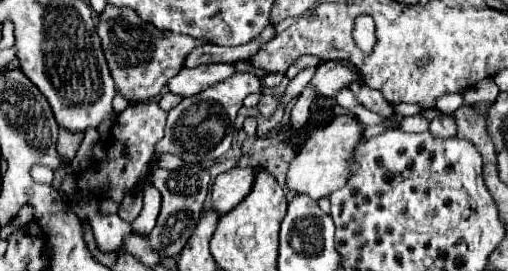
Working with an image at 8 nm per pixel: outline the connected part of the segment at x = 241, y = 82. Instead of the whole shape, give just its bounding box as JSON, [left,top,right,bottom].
[152,71,260,169]

